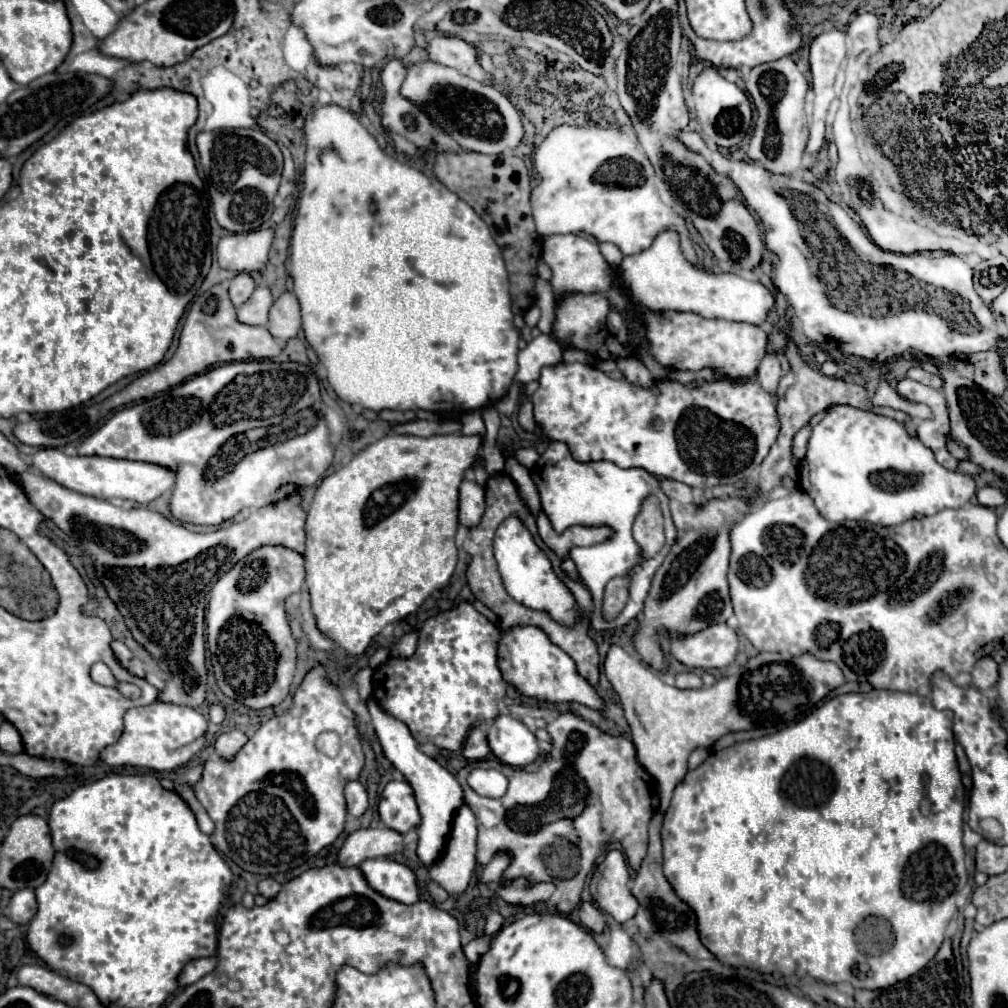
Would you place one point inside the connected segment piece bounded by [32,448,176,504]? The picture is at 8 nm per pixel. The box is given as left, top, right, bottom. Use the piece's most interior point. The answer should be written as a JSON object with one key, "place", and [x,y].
{"place":[105,478]}

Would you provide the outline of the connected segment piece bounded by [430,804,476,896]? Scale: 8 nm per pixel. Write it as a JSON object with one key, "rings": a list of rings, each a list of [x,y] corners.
{"rings":[[[464,804],[452,824],[444,856],[430,868],[430,878],[448,894],[460,896],[476,868],[476,818]]]}

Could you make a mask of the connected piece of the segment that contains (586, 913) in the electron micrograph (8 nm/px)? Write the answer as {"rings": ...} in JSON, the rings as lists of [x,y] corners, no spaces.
{"rings":[[[584,902],[578,910],[578,916],[580,916],[580,924],[586,926],[590,932],[596,932],[600,934],[606,926],[606,920],[604,920],[604,914],[592,904],[592,902]]]}

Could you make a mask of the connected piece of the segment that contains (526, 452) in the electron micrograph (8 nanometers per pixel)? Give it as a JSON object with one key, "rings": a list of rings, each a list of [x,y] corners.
{"rings":[[[522,448],[522,450],[518,450],[514,456],[516,456],[516,460],[518,460],[522,466],[526,466],[526,468],[532,468],[534,462],[540,458],[538,452],[532,450],[532,448]]]}

